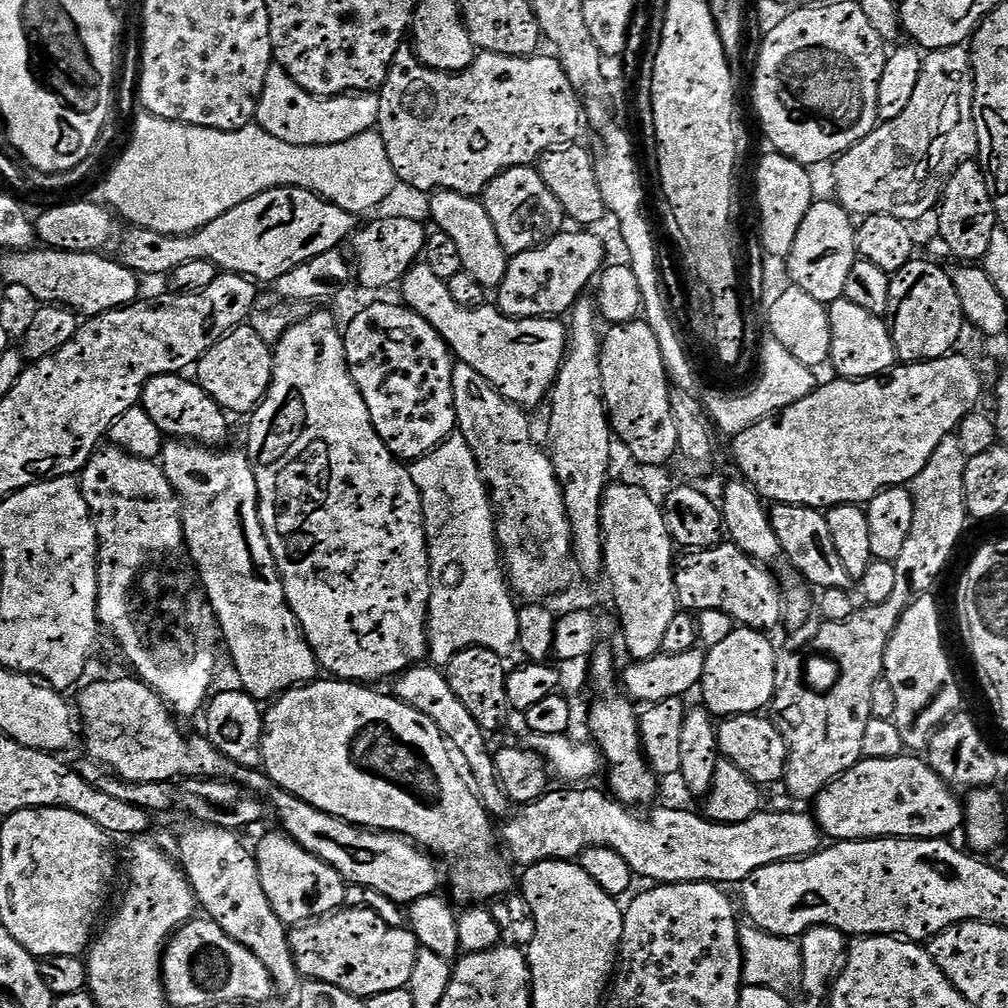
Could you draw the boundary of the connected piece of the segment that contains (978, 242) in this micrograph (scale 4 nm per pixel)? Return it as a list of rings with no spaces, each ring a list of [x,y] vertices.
[[[977,161],[962,163],[948,176],[938,200],[940,237],[946,242],[949,253],[960,262],[983,261],[990,246],[990,234],[998,226],[993,198],[989,194],[988,180]]]

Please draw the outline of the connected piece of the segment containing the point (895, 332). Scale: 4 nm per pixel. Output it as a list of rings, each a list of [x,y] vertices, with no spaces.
[[[913,258],[902,270],[891,273],[888,316],[897,357],[905,364],[922,364],[949,355],[961,343],[960,332],[966,325],[958,290],[948,276],[948,268],[939,268],[932,258]]]

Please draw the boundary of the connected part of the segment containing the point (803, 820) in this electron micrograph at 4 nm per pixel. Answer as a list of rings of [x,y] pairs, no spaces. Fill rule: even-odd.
[[[588,788],[588,789],[585,790],[585,792],[578,793],[577,796],[574,797],[573,800],[570,801],[569,804],[565,806],[565,808],[556,808],[555,802],[552,801],[552,800],[548,800],[549,798],[541,799],[539,802],[534,803],[534,804],[525,804],[525,805],[523,805],[523,807],[521,807],[519,809],[519,811],[517,811],[517,812],[520,812],[520,813],[518,813],[517,816],[516,816],[516,824],[506,825],[505,828],[504,828],[504,832],[503,832],[503,828],[502,828],[503,843],[504,843],[504,840],[505,840],[505,842],[508,843],[509,846],[513,848],[513,852],[512,852],[513,857],[511,856],[511,859],[513,861],[515,861],[515,863],[517,865],[519,865],[518,863],[520,863],[520,866],[531,866],[533,864],[539,864],[540,861],[542,861],[542,860],[551,860],[551,859],[553,859],[553,860],[567,860],[569,862],[572,862],[572,861],[575,861],[577,859],[577,857],[579,857],[580,853],[584,851],[586,846],[603,846],[603,847],[606,847],[606,848],[612,848],[613,850],[615,850],[615,852],[617,852],[617,854],[619,856],[621,856],[622,859],[629,866],[632,867],[632,871],[633,871],[633,873],[635,873],[635,875],[637,877],[645,876],[646,879],[652,880],[652,881],[648,881],[648,882],[655,882],[657,885],[661,885],[661,884],[698,884],[698,883],[701,883],[701,882],[707,882],[707,883],[710,883],[710,884],[719,884],[721,886],[729,886],[728,884],[739,885],[741,882],[743,882],[743,880],[745,880],[750,875],[751,872],[753,872],[754,870],[758,870],[762,866],[770,866],[771,864],[777,864],[778,862],[782,862],[783,860],[797,860],[801,856],[809,856],[814,852],[819,852],[821,847],[822,847],[822,833],[820,831],[819,824],[816,823],[815,819],[813,819],[813,817],[811,815],[803,816],[803,814],[800,813],[800,812],[767,812],[767,810],[761,810],[761,811],[757,812],[756,815],[751,816],[749,818],[749,820],[747,820],[746,822],[738,822],[737,824],[716,824],[713,820],[709,820],[709,819],[705,818],[703,815],[701,815],[701,813],[699,811],[696,811],[697,813],[696,812],[683,812],[683,810],[680,809],[680,808],[656,808],[656,807],[653,807],[651,810],[648,810],[648,811],[653,810],[653,812],[648,812],[648,813],[645,814],[645,816],[639,816],[639,814],[636,813],[636,812],[639,812],[639,811],[629,810],[627,807],[625,807],[625,805],[617,802],[615,799],[609,798],[607,795],[605,795],[605,796],[606,797],[604,797],[603,794],[600,793],[600,792],[595,792],[595,790],[592,789],[592,788]]]

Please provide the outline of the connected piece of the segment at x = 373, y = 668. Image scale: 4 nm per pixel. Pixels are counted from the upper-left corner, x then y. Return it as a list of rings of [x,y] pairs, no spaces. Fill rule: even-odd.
[[[316,312],[305,320],[297,319],[275,343],[272,361],[272,385],[268,388],[267,396],[250,416],[252,425],[248,428],[246,455],[252,461],[256,475],[262,530],[280,572],[280,580],[284,583],[288,605],[296,615],[312,653],[316,655],[317,665],[323,671],[325,668],[329,677],[349,682],[372,682],[368,680],[384,680],[387,676],[395,678],[409,668],[423,665],[430,656],[428,603],[432,597],[432,570],[428,563],[428,536],[424,533],[424,511],[418,486],[409,469],[396,459],[396,455],[382,442],[378,430],[374,430],[374,422],[370,422],[370,410],[366,410],[366,402],[348,369],[341,329],[336,329],[336,320],[330,313]]]

